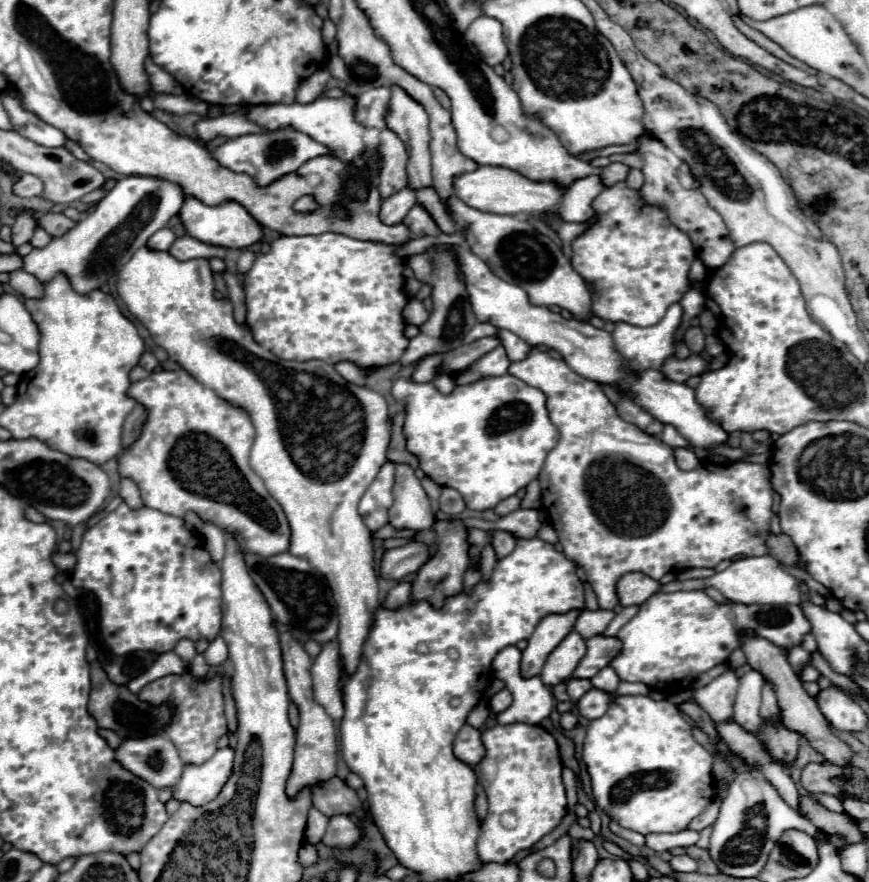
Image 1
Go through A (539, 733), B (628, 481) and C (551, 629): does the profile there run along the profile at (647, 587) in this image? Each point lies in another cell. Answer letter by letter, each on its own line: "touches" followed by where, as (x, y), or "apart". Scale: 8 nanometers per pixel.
A: apart
B: touches (630, 572)
C: apart

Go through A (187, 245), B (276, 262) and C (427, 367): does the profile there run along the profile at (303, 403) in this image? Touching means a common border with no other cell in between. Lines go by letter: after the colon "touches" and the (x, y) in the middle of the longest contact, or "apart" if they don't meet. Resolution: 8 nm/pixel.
A: touches (186, 260)
B: touches (281, 357)
C: apart

